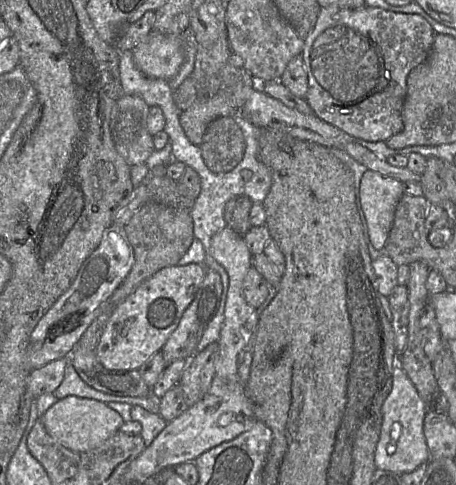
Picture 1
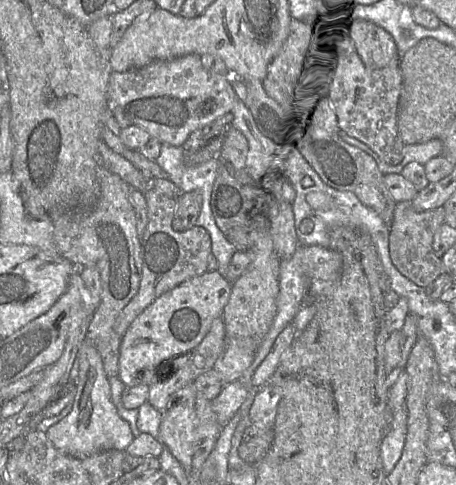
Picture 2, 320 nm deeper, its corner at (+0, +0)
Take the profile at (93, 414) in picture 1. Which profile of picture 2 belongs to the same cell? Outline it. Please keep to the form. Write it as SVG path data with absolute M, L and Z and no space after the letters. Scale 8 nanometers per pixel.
M84 340L79 345L77 359L79 371L72 410L46 431L48 439L60 452L79 459L107 449L126 450L135 437L129 423L119 416L111 400L110 384L99 352Z

